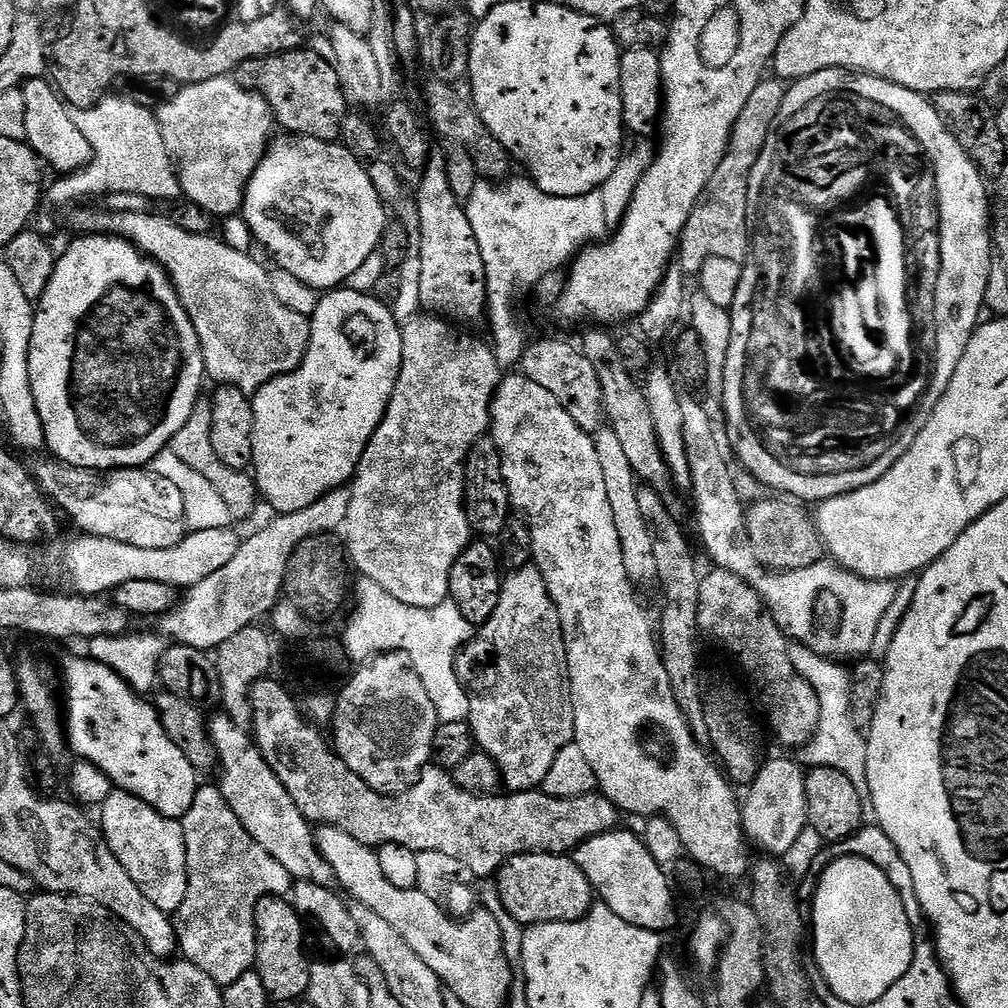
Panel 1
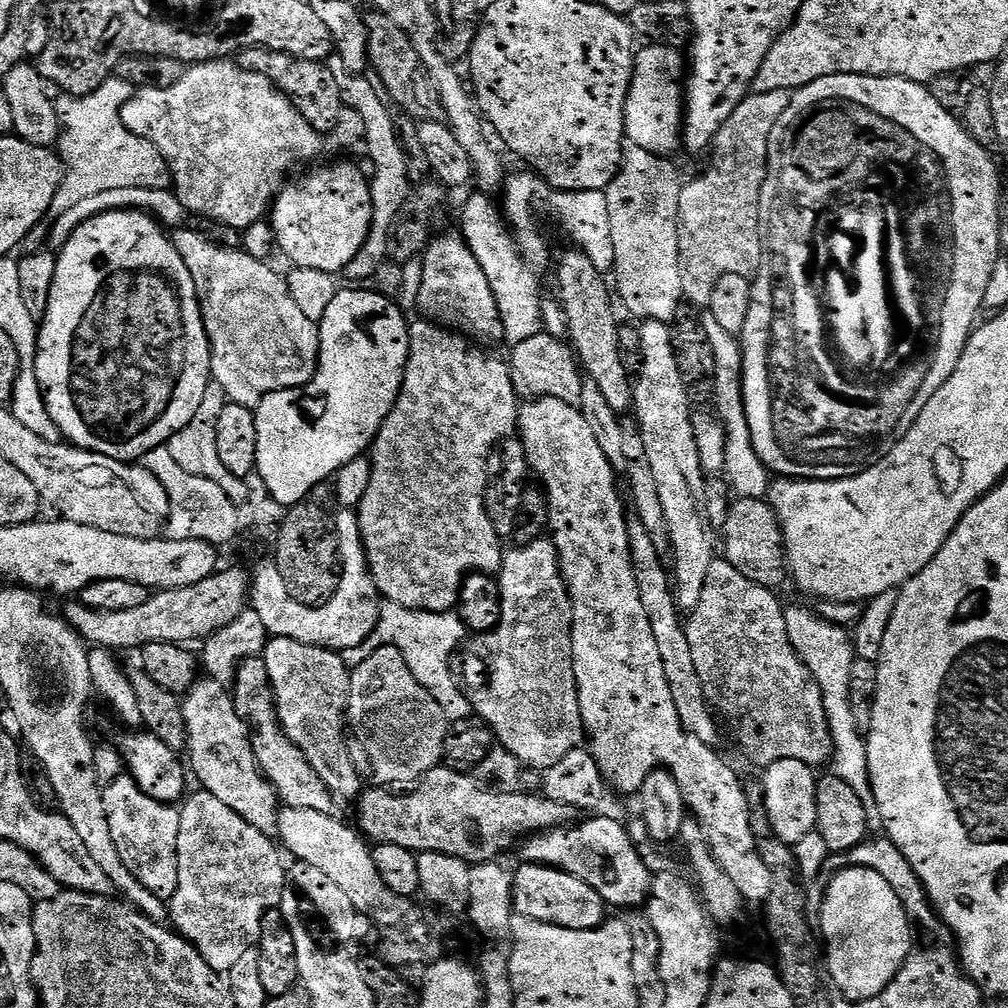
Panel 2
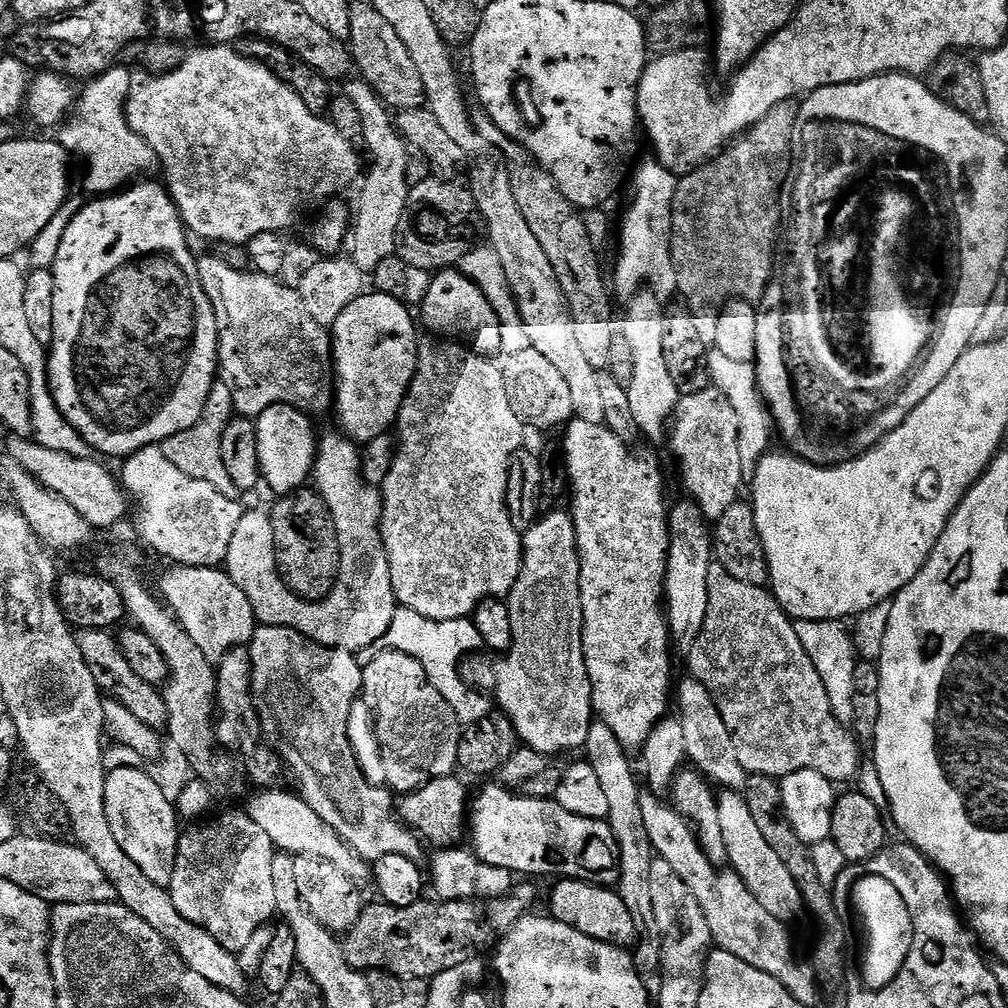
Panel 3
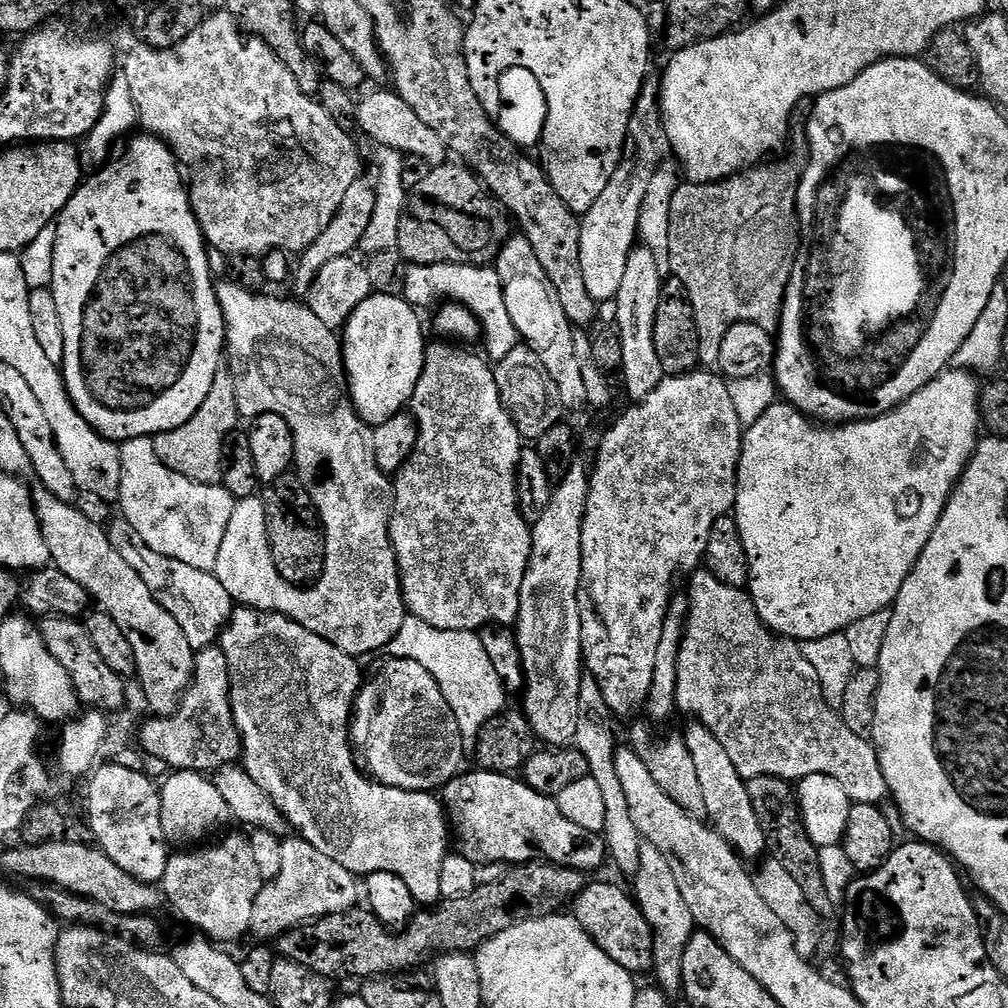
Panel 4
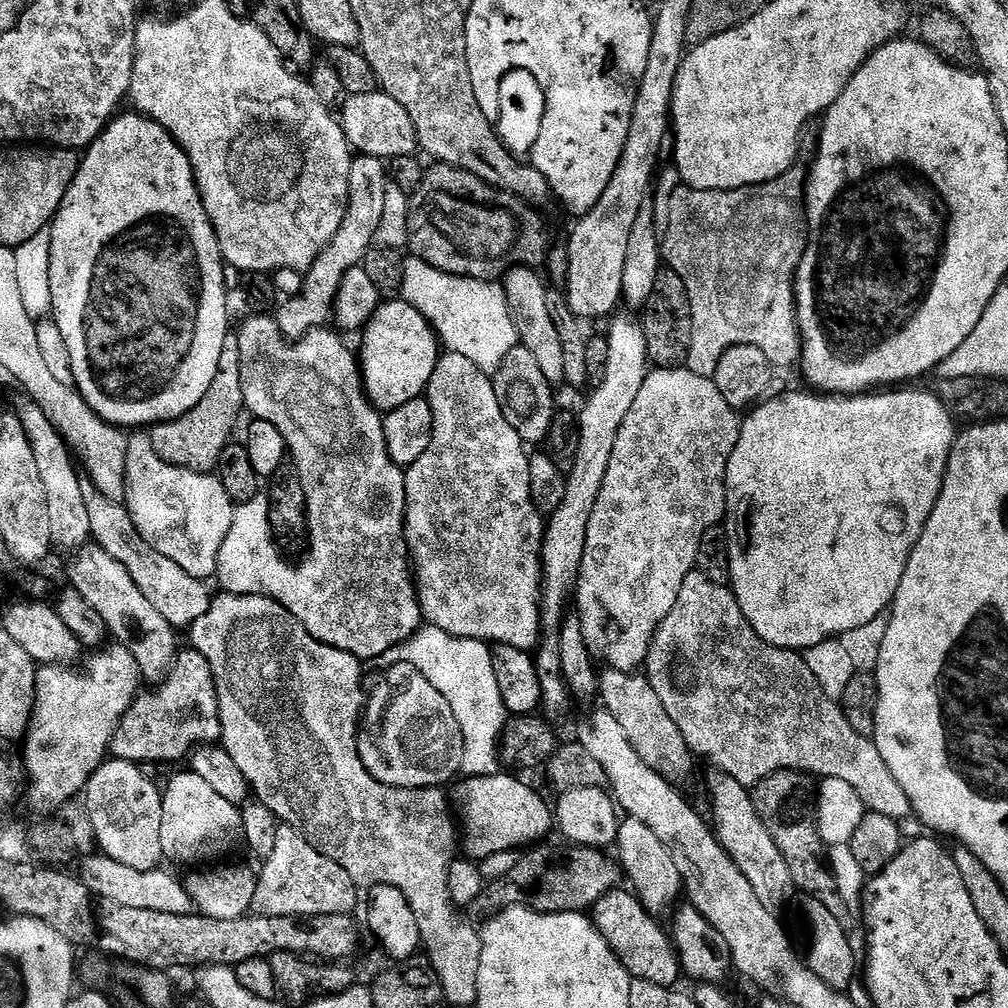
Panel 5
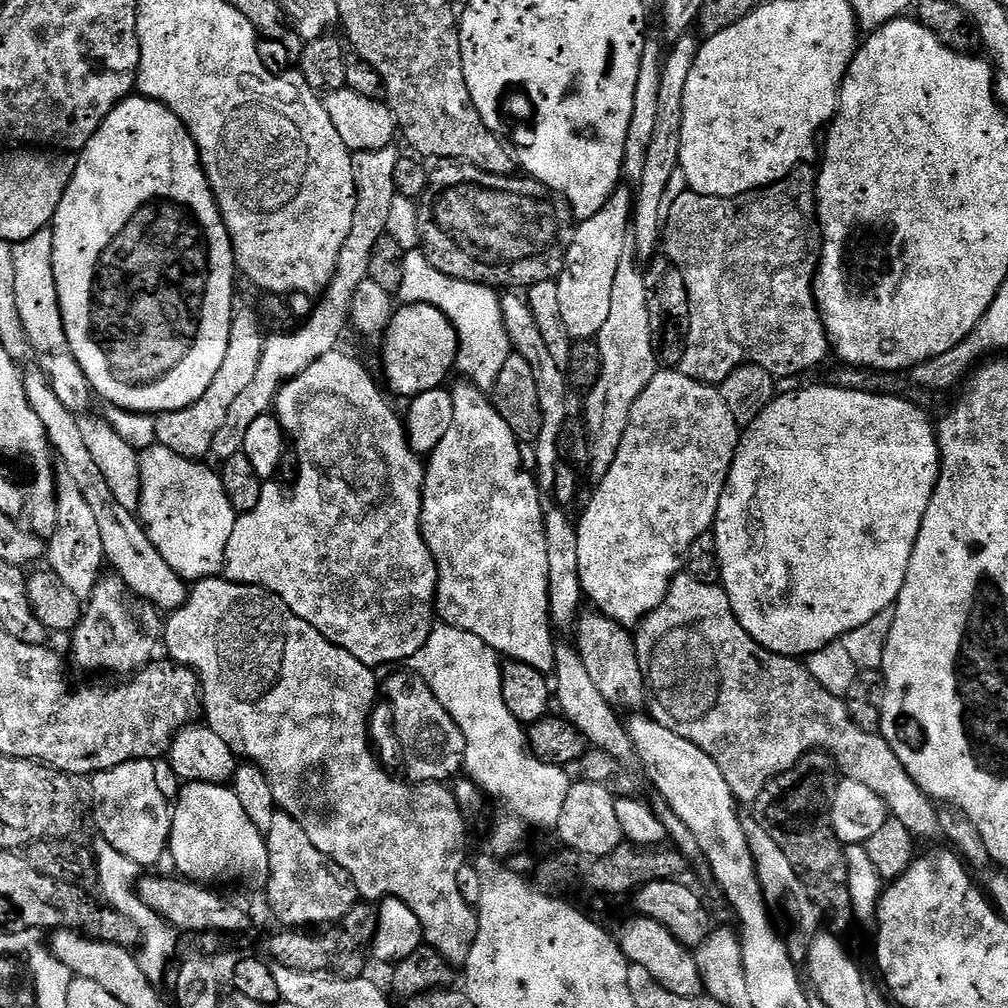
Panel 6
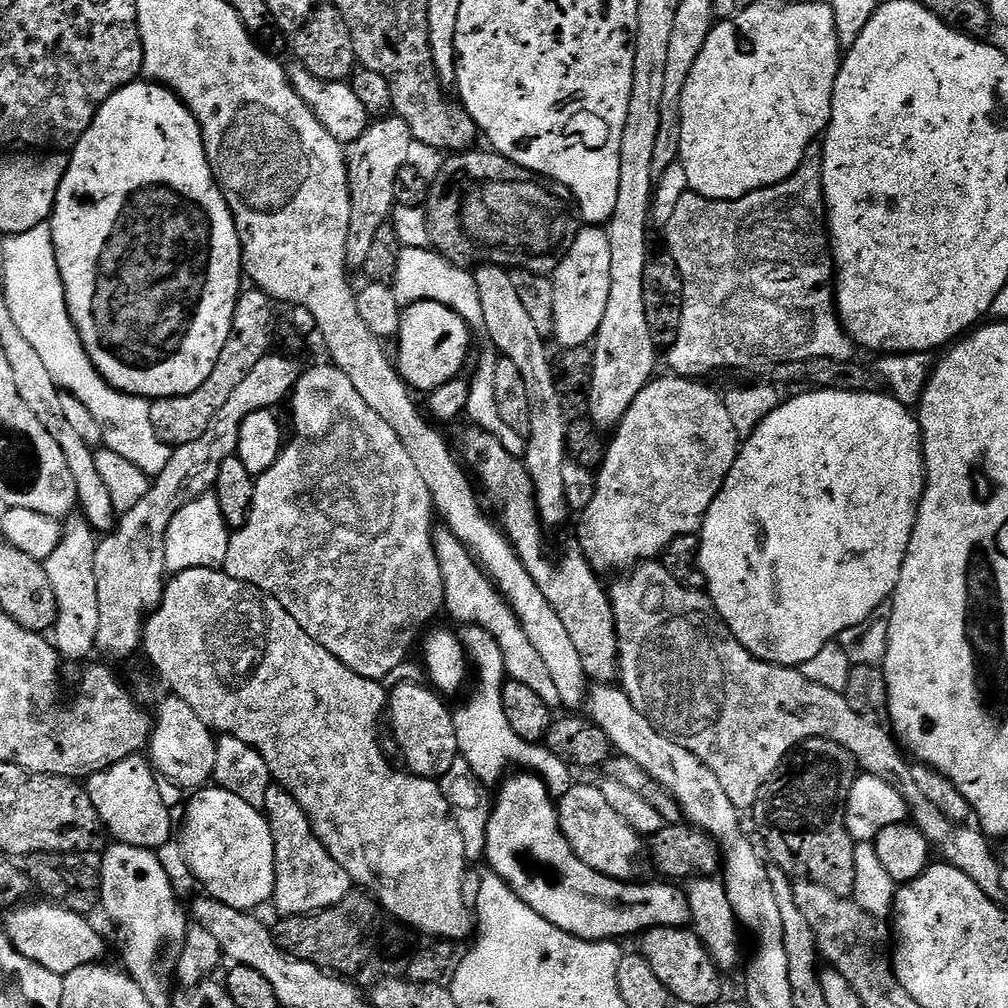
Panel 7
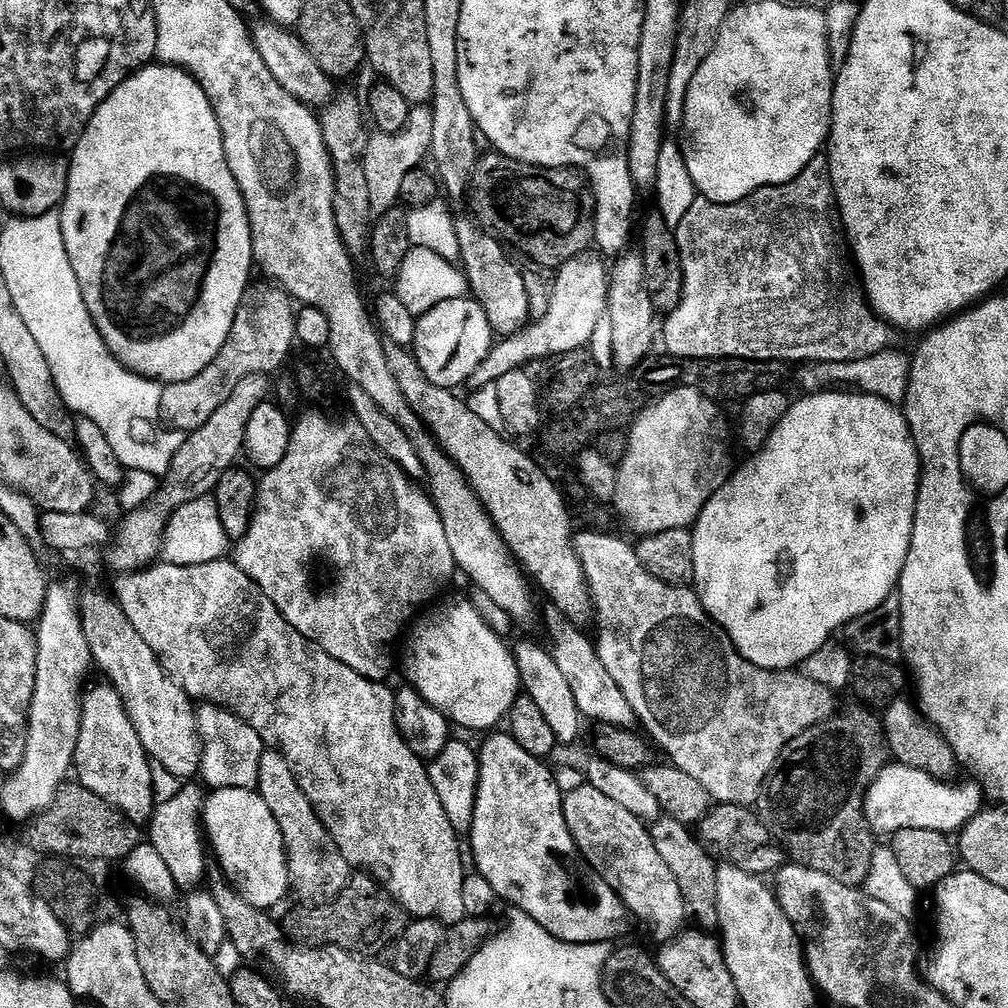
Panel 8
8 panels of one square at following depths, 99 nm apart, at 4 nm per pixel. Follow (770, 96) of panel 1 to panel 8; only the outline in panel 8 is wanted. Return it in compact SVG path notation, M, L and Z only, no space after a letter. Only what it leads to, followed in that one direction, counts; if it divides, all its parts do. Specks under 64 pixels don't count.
M824 154L814 157L806 166L806 170L802 170L802 174L798 174L790 182L769 188L759 188L754 194L738 202L715 204L709 200L697 198L690 206L690 210L686 212L686 216L682 218L681 224L674 229L678 242L678 254L682 258L684 289L680 305L667 313L663 351L667 355L677 356L679 360L725 360L726 358L785 362L812 360L811 362L816 364L841 364L847 360L870 358L870 354L885 352L893 343L891 336L893 333L870 315L857 285L855 288L851 278L848 277L848 264L844 261L843 254L836 252L836 232L832 229L831 218L828 217L828 211L833 211L833 208L832 181L828 179L828 158Z

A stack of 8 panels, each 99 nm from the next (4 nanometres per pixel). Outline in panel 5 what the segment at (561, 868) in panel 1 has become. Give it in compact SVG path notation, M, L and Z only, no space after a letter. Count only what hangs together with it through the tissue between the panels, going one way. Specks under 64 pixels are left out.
M623 887L615 888L590 909L590 919L602 934L602 938L606 938L610 950L614 950L629 976L637 980L654 982L654 986L663 988L676 988L679 985L682 971L673 937L667 927L664 929L660 925L663 923L657 917L646 911L635 892Z

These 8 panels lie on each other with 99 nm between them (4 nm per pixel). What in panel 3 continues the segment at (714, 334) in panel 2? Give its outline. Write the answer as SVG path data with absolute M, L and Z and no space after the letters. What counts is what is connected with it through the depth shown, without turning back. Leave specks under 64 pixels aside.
M713 347L707 351L704 363L706 372L712 378L711 383L720 393L726 396L730 406L734 409L734 414L738 419L738 455L741 459L743 478L750 482L756 473L758 462L769 451L770 434L774 432L774 425L771 421L771 412L768 411L767 404L757 386L756 368L753 363L742 363L733 361L720 350Z

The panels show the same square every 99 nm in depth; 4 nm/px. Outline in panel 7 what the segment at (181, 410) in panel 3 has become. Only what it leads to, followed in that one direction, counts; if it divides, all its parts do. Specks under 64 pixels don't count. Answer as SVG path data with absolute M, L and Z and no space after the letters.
M133 82L124 88L119 88L101 106L94 122L86 130L86 134L82 134L82 138L77 142L75 148L71 149L68 169L62 178L62 186L58 190L58 198L50 223L56 261L66 290L70 318L74 322L98 374L102 374L102 378L111 388L117 388L128 396L141 396L143 400L151 402L194 394L194 390L198 390L198 386L202 386L202 382L206 382L206 378L210 378L210 370L214 370L214 366L230 338L236 299L242 291L240 280L242 281L244 255L240 249L240 235L236 229L234 214L212 176L212 167L206 158L202 130L198 126L194 114L163 84L140 83Z

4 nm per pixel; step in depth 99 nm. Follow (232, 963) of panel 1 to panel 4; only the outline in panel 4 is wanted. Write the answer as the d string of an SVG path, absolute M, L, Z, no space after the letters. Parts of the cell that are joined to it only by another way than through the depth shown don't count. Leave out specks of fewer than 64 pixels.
M247 835L228 836L211 844L169 855L162 891L167 903L173 904L177 914L200 931L197 933L216 942L247 937L255 899L266 883L258 874L251 839Z

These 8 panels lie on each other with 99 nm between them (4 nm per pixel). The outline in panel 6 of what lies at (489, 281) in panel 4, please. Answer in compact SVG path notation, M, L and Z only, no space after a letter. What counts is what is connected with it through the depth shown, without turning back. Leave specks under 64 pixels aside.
M423 251L404 253L402 266L402 286L398 293L404 304L425 304L434 306L446 314L454 326L460 348L456 352L456 368L465 381L481 388L485 394L491 393L498 382L498 373L506 366L506 358L514 349L506 334L506 322L502 322L502 306L497 289L486 284L471 284L458 278L434 270Z

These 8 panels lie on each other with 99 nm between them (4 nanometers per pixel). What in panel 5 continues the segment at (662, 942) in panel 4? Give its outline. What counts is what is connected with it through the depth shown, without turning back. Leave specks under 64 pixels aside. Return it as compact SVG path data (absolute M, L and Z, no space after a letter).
M625 815L618 826L614 848L627 883L628 880L632 883L629 884L631 891L636 893L646 911L657 918L671 917L681 903L685 886L668 845L662 842L662 838L658 838L658 834L654 834L654 830L650 830L650 826L646 826L646 822Z

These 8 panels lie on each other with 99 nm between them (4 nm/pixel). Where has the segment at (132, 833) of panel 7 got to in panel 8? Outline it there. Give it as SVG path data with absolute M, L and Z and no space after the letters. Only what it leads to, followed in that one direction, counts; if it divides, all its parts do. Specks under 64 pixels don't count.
M101 684L101 688L89 687L83 695L84 709L76 747L74 776L82 787L98 794L98 798L124 815L124 819L137 826L144 826L152 819L152 812L158 803L156 788L152 785L154 764L126 714L122 698L111 684Z

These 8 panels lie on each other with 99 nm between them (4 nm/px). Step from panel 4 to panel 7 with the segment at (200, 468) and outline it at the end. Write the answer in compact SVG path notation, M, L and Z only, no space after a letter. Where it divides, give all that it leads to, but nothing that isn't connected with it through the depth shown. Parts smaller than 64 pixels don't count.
M241 291L240 296L236 299L230 338L214 370L210 370L210 378L206 378L206 382L202 382L202 386L198 386L194 394L151 401L150 422L154 422L154 434L158 434L162 442L179 446L186 442L194 442L194 438L202 438L202 434L206 434L206 426L214 422L214 414L222 410L226 398L230 398L230 394L240 385L242 378L246 378L246 374L250 374L250 370L254 370L254 366L258 366L258 362L262 362L262 358L269 355L273 347L272 307L274 307L274 301L265 292L251 291Z

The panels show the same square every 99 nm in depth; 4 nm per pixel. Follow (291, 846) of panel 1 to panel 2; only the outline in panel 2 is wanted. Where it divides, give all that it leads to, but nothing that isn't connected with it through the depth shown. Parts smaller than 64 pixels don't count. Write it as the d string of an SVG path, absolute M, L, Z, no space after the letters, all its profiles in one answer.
M207 678L197 679L196 685L187 692L182 700L184 706L184 739L186 741L186 760L190 765L190 772L196 775L196 780L203 791L214 794L218 802L230 806L238 818L242 818L268 837L277 835L276 823L280 817L281 803L272 784L264 773L260 771L256 755L252 749L252 740L248 736L248 727L242 722L236 704L232 701L231 691L225 685Z

